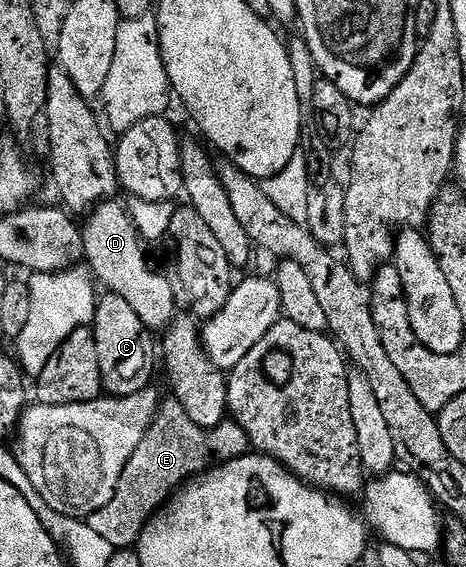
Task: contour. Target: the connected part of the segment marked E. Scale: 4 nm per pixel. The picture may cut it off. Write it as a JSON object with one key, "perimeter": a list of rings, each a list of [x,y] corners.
{"perimeter":[[[161,401],[160,408],[156,412],[156,419],[152,421],[152,427],[146,432],[142,444],[138,444],[138,448],[134,448],[134,456],[130,456],[130,460],[122,472],[122,480],[118,480],[114,500],[110,500],[110,504],[106,504],[106,508],[91,514],[86,519],[88,526],[94,528],[94,532],[98,532],[98,536],[102,536],[102,540],[110,540],[110,544],[114,548],[135,547],[142,528],[146,528],[152,515],[165,502],[169,501],[188,479],[203,474],[211,467],[220,466],[223,462],[241,458],[243,454],[249,453],[249,450],[248,433],[234,420],[225,420],[222,425],[215,426],[213,430],[204,430],[194,420],[190,420],[190,416],[186,414],[186,408],[179,401]]]}

